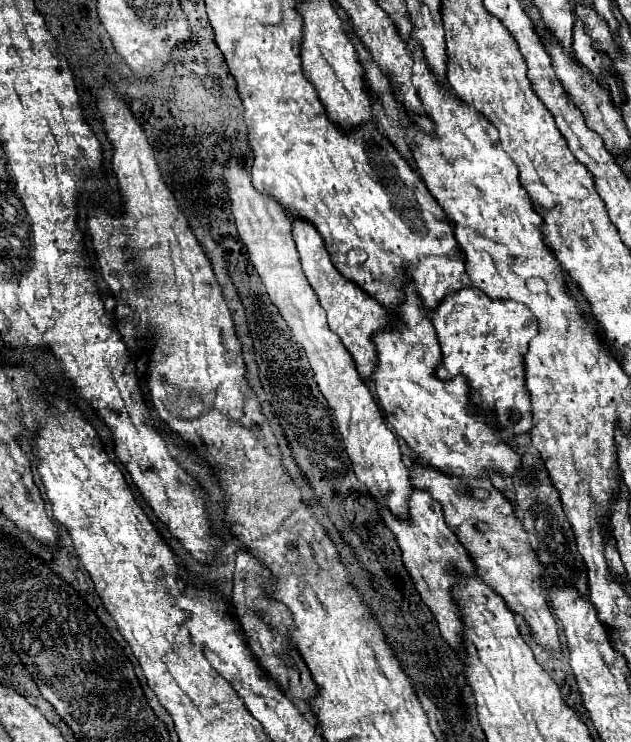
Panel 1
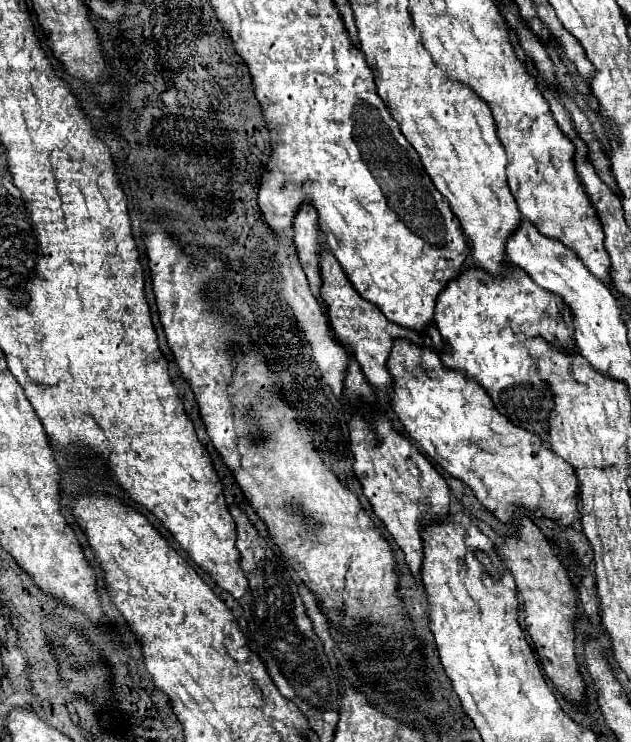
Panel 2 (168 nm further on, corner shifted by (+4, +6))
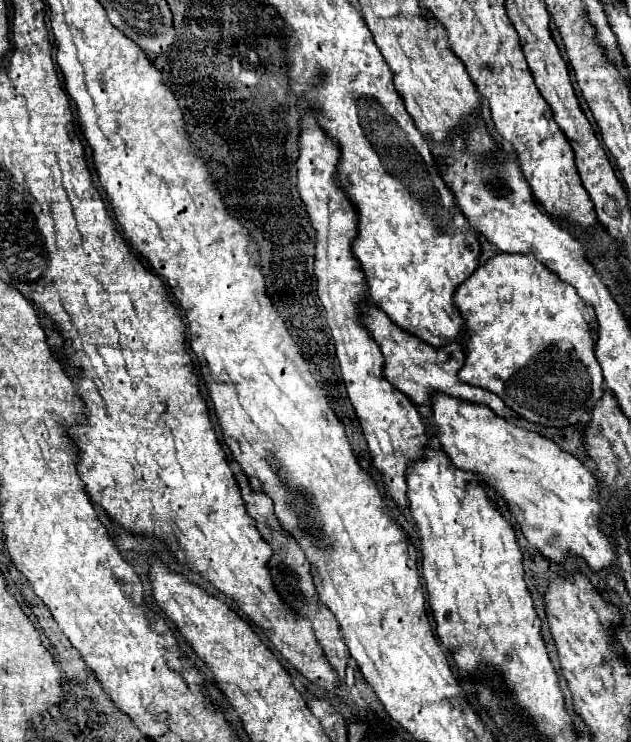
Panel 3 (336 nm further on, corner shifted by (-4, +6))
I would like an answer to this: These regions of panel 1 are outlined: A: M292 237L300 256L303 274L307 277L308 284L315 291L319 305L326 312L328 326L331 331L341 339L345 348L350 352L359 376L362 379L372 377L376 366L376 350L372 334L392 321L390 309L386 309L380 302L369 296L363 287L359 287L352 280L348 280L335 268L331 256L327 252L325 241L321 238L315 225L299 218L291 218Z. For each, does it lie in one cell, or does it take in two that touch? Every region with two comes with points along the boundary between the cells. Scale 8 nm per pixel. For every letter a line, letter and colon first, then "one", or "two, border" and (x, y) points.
A: one

